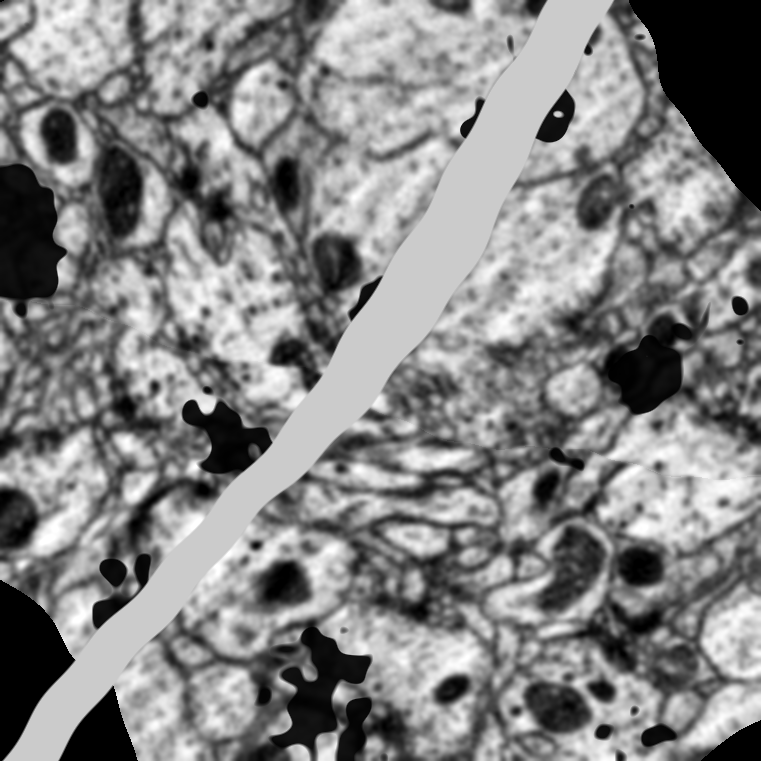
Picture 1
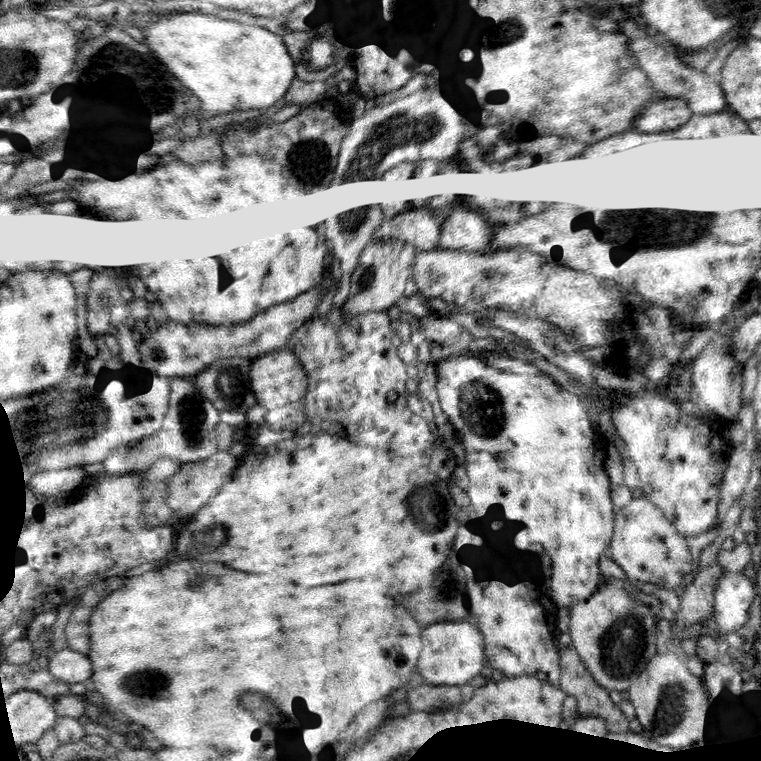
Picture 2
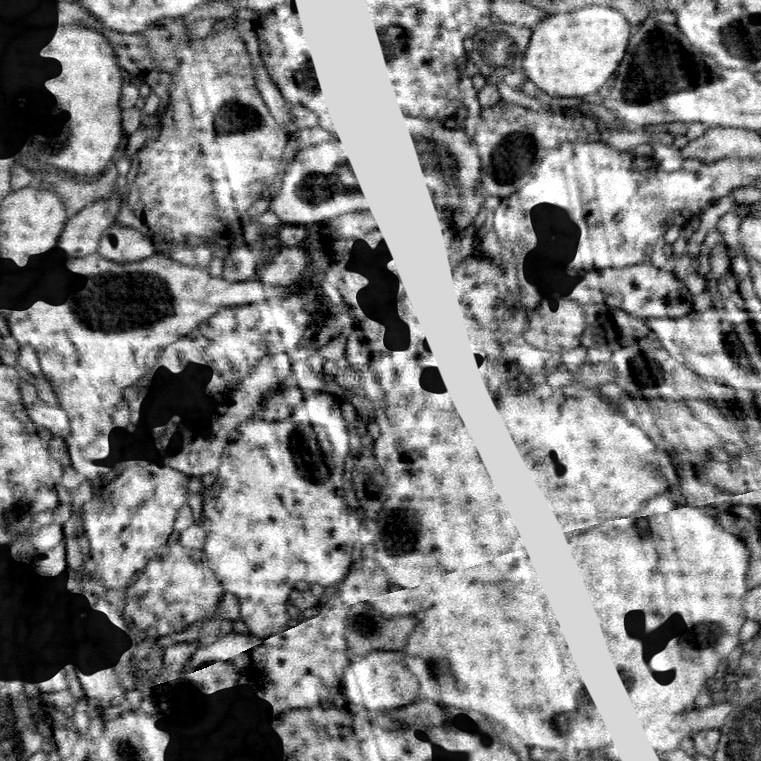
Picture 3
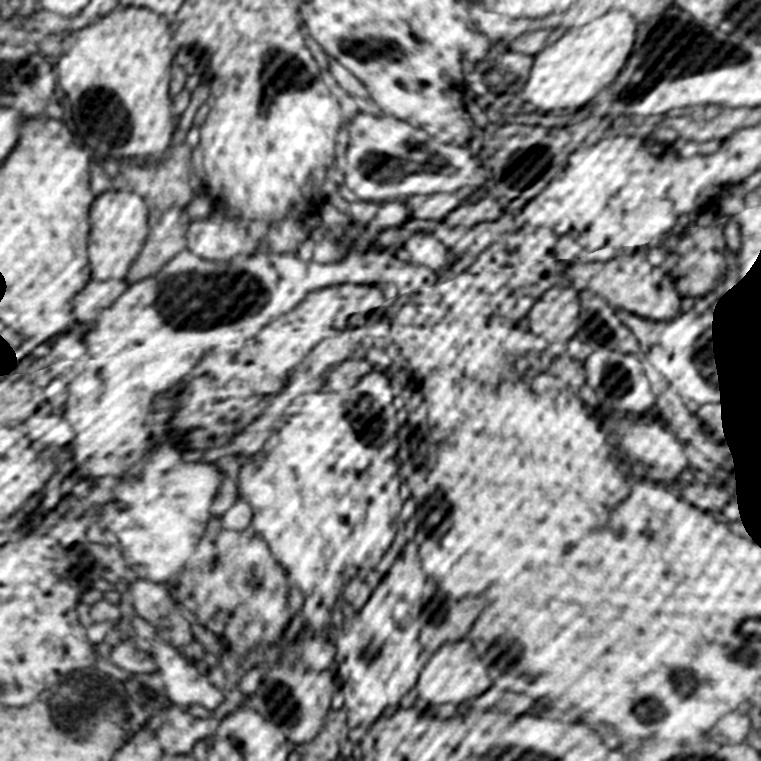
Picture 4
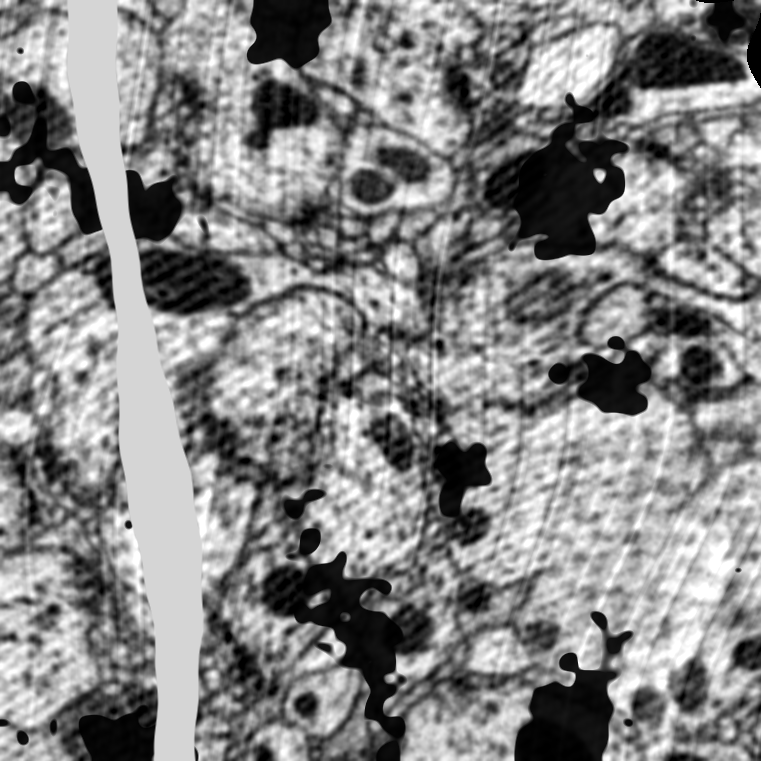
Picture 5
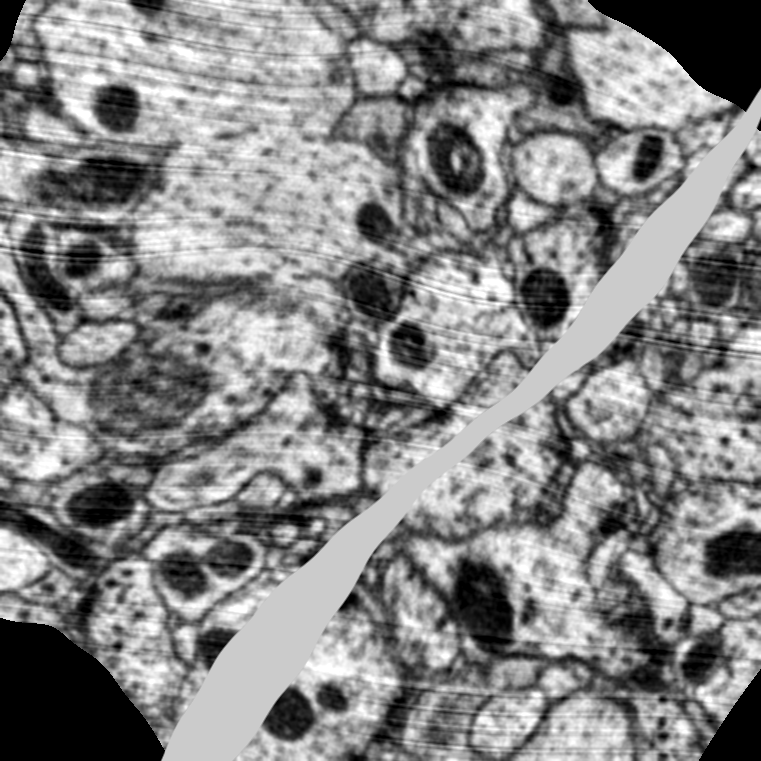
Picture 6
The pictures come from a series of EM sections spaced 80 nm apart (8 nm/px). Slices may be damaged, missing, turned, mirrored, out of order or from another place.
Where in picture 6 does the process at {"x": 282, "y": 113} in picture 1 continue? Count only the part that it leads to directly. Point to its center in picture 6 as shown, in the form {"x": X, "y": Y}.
{"x": 376, "y": 69}

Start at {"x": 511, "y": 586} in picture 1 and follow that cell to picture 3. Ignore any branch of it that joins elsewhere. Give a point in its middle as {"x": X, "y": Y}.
{"x": 343, "y": 176}

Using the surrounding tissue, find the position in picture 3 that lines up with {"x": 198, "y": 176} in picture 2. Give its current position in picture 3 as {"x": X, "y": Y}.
{"x": 613, "y": 165}

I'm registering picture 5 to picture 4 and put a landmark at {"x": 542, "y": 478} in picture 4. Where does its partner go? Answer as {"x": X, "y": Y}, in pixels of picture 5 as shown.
{"x": 616, "y": 473}

